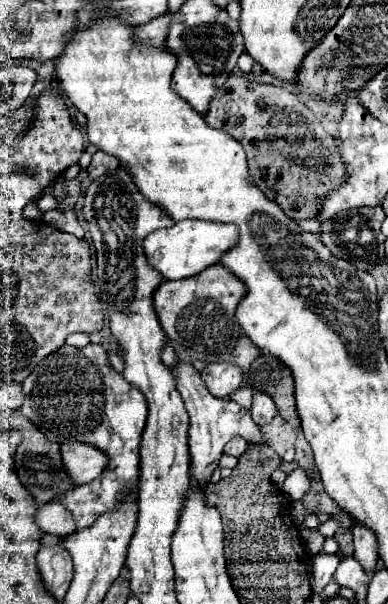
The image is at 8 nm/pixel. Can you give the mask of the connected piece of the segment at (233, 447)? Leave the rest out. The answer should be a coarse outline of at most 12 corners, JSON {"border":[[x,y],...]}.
{"border":[[235,437],[225,445],[223,453],[241,457],[249,443]]}

